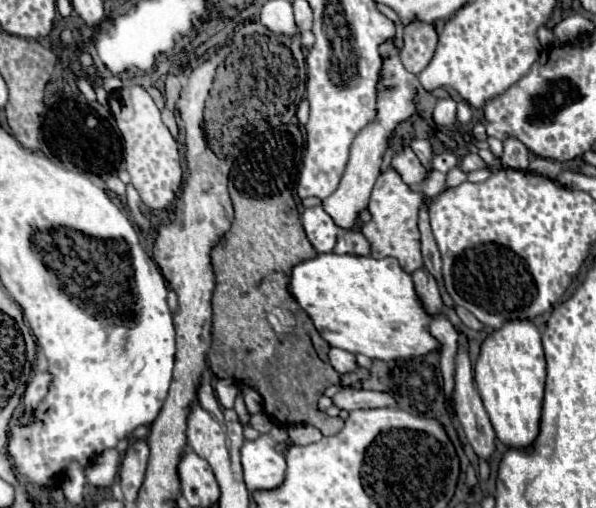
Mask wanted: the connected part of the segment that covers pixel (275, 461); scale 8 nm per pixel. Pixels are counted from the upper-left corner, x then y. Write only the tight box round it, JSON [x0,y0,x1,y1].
[242,425,286,491]

